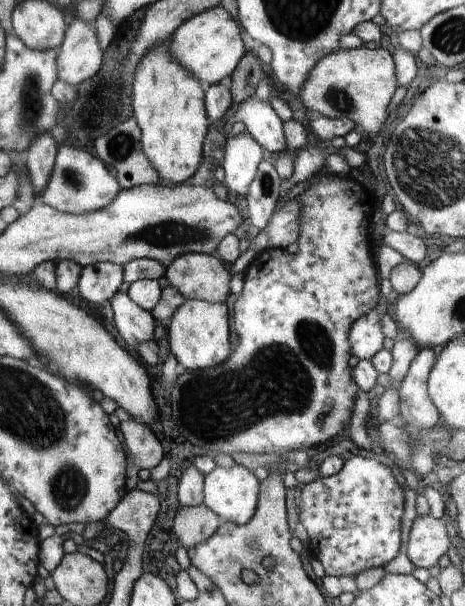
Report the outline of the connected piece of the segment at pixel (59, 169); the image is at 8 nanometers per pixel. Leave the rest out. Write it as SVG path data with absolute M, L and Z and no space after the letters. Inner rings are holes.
M63 145L57 149L51 178L40 197L47 206L64 213L75 215L96 213L98 210L107 209L120 194L122 188L119 188L117 181L100 158L89 152Z

